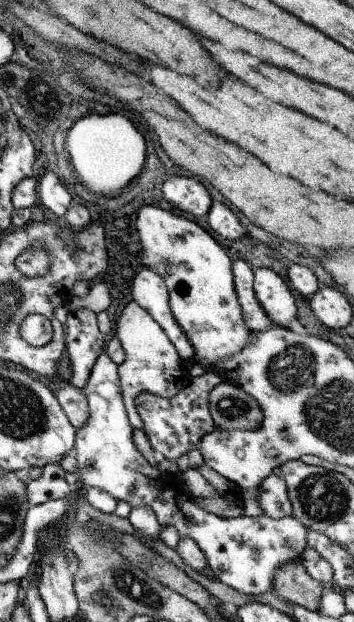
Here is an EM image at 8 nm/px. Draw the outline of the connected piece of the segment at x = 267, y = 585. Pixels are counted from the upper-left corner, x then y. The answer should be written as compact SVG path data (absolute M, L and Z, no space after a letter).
M106 351L101 352L87 385L82 389L90 416L87 425L76 430L73 455L80 475L77 489L85 492L96 487L114 495L118 501L127 501L132 509L151 508L161 526L174 525L181 538L190 537L200 545L215 579L245 595L273 593L277 568L291 560L300 561L301 553L308 546L306 535L309 529L293 516L278 520L265 514L220 518L195 505L180 479L160 473L135 447L131 437L134 428L124 406L118 367Z

